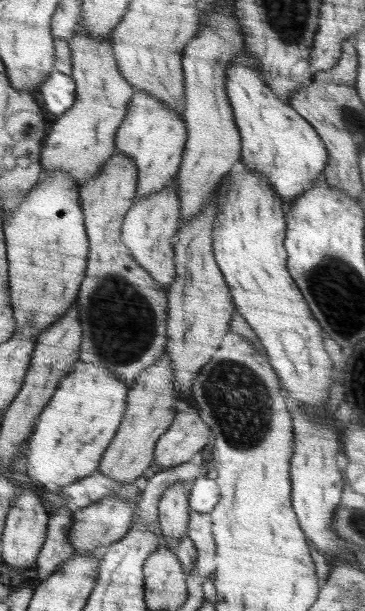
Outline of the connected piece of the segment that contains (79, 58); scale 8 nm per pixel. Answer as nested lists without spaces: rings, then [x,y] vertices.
[[[77,24],[71,43],[71,77],[76,83],[75,103],[63,115],[58,116],[51,130],[45,135],[40,153],[42,170],[55,172],[63,170],[75,178],[77,185],[83,184],[91,176],[97,176],[105,162],[115,150],[114,139],[127,113],[127,106],[134,94],[120,73],[117,60],[113,56],[111,35],[97,42],[87,36],[85,26]]]

